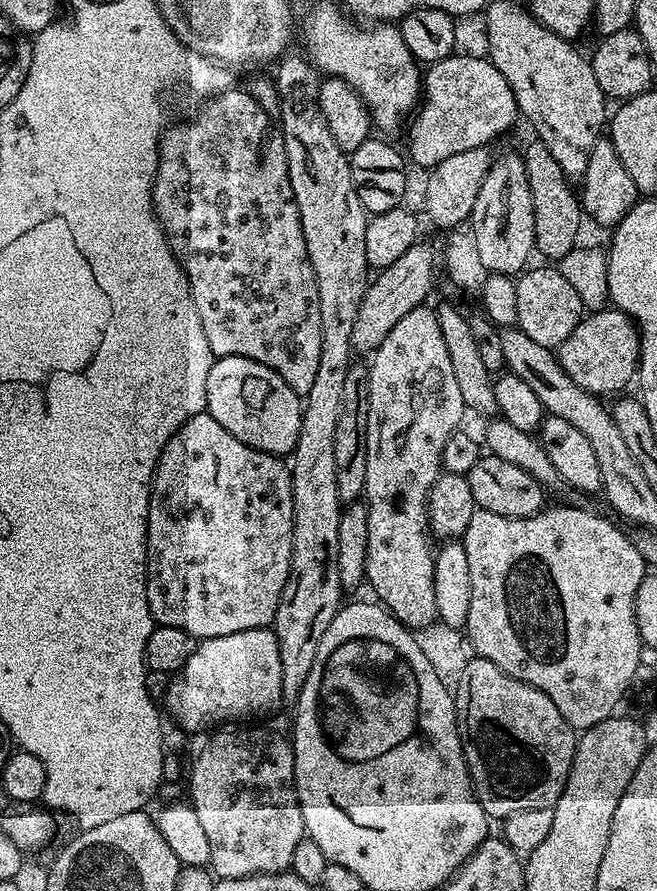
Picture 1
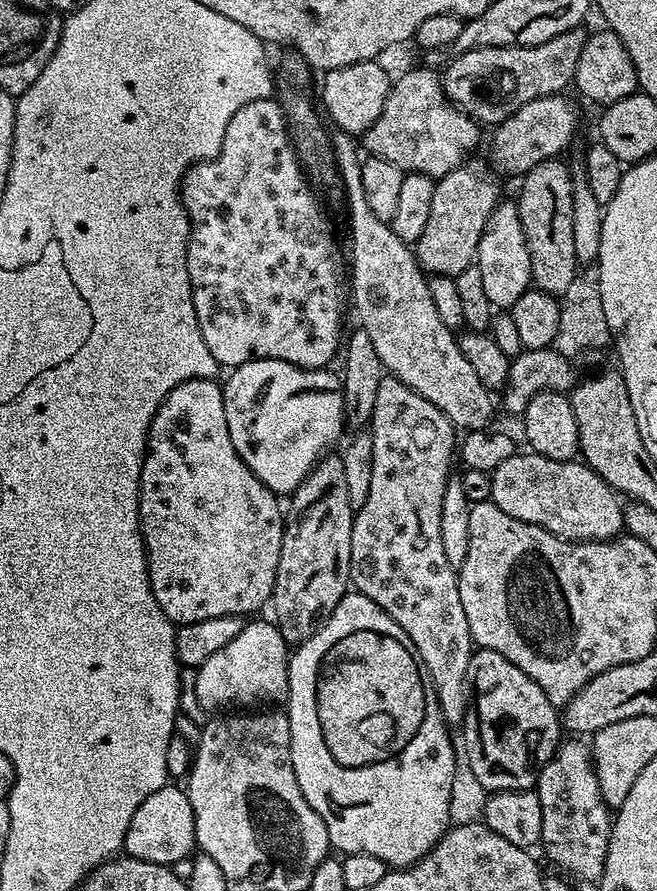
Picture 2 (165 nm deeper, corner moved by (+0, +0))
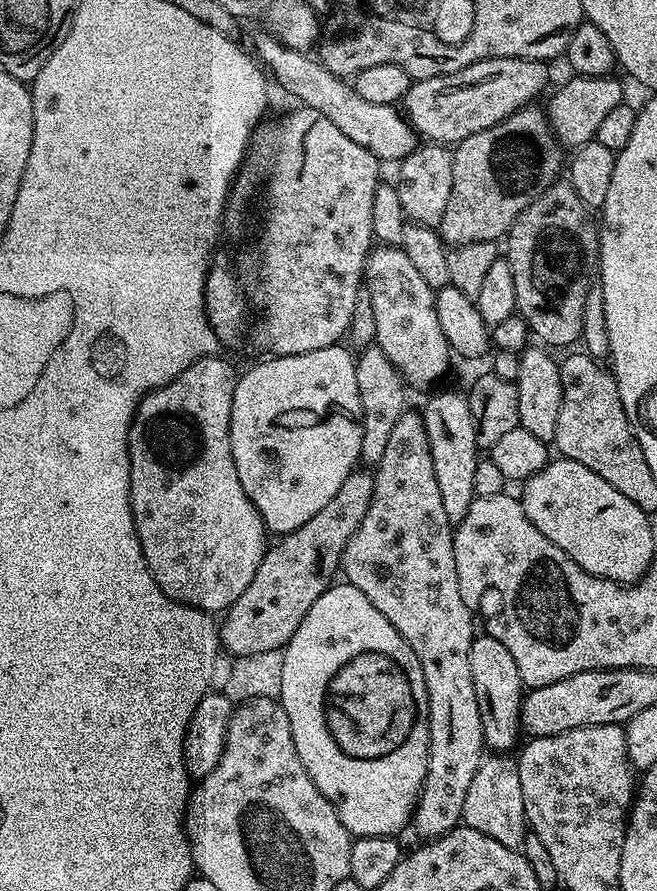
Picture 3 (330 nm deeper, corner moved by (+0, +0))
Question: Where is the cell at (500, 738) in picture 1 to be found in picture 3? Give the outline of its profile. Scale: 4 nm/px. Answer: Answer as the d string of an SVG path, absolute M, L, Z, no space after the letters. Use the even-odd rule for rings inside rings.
M480 634L473 639L470 646L470 678L474 678L474 694L478 694L478 714L482 714L485 745L496 754L511 753L511 748L517 747L516 739L522 736L520 708L524 704L526 689L518 674L518 665L498 638Z

